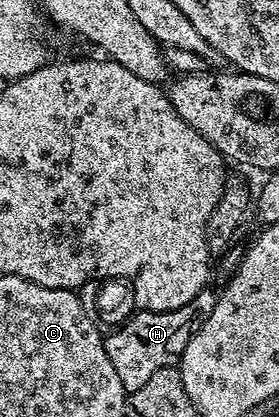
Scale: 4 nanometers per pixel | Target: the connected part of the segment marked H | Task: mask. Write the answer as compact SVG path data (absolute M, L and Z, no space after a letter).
M205 288L186 304L177 310L154 312L142 310L132 315L123 326L117 326L104 339L106 356L110 356L110 364L114 364L114 372L118 372L118 380L122 380L125 392L142 388L158 368L176 366L179 363L186 344L194 336L194 332L214 312L218 294L212 288Z

